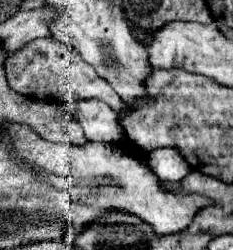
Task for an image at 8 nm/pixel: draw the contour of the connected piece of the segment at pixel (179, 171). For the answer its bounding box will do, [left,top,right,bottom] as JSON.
[149,147,191,181]

